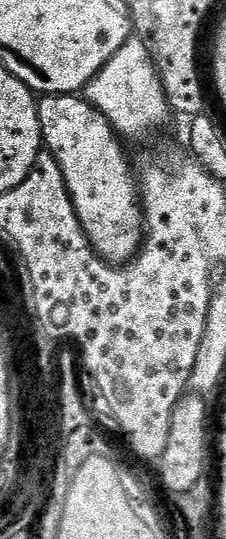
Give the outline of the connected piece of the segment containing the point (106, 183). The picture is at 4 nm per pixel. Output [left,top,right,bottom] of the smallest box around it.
[39,94,146,265]

